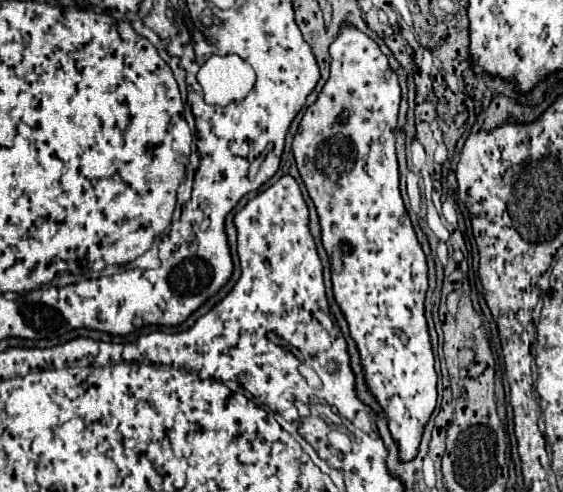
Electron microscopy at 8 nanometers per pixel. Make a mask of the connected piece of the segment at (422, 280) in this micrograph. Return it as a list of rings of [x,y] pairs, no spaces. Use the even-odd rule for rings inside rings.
[[[344,25],[340,29],[340,35],[330,45],[330,57],[330,77],[316,103],[304,113],[292,151],[300,177],[320,217],[322,243],[332,261],[334,299],[348,321],[350,337],[356,341],[360,351],[366,385],[384,409],[390,435],[398,445],[400,461],[406,463],[416,459],[424,427],[436,409],[438,377],[434,371],[434,353],[424,317],[424,299],[428,289],[426,255],[416,239],[400,195],[400,173],[394,147],[400,85],[378,43],[356,27]]]

